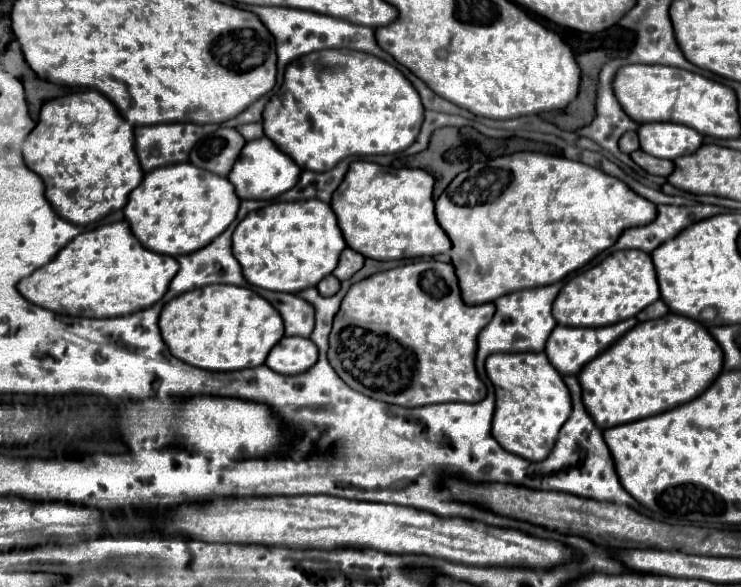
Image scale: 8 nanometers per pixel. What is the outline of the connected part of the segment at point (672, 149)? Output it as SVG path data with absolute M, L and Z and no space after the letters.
M644 123L638 129L642 151L652 157L670 159L690 155L702 145L702 135L678 123Z

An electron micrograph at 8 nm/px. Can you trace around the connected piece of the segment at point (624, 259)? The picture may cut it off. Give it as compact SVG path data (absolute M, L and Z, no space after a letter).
M614 251L604 261L574 275L558 293L552 315L558 325L568 327L604 327L624 321L660 299L656 271L650 255L644 251Z

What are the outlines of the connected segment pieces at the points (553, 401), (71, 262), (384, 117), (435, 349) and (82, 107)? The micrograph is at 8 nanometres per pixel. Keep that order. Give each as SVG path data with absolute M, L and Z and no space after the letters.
M496 353L486 359L486 373L496 389L496 411L492 419L494 439L510 453L528 461L542 461L554 447L562 423L572 411L570 391L562 381L562 375L548 363L544 353Z
M126 221L108 223L80 233L48 265L18 283L30 303L74 317L120 317L152 307L164 297L178 273L178 261L142 247Z
M324 49L324 51L308 53L308 55L300 57L300 59L294 59L286 67L284 85L278 89L276 95L270 97L270 101L266 103L266 109L264 109L264 135L268 139L272 139L280 147L280 151L284 151L286 155L290 155L296 161L298 167L310 169L310 171L328 171L338 161L342 161L344 157L352 157L352 155L384 155L384 153L404 151L404 149L408 149L416 141L422 123L424 123L424 105L420 103L420 95L412 87L412 83L394 65L390 65L390 63L386 63L386 61L374 57L374 55L352 51L352 49Z
M414 261L400 265L390 271L374 273L348 289L330 333L328 361L348 387L384 403L402 407L446 401L478 403L486 397L486 385L474 365L476 343L478 333L488 325L494 311L494 303L466 305L462 301L452 263Z
M94 89L46 101L40 121L22 143L22 155L26 167L42 177L46 199L54 211L74 225L90 225L122 209L130 191L144 177L136 159L134 127L116 111L110 99Z

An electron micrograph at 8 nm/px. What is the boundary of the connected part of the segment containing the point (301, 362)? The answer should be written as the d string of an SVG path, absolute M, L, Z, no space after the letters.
M282 337L270 351L266 365L280 375L298 375L318 361L316 345L306 337Z

